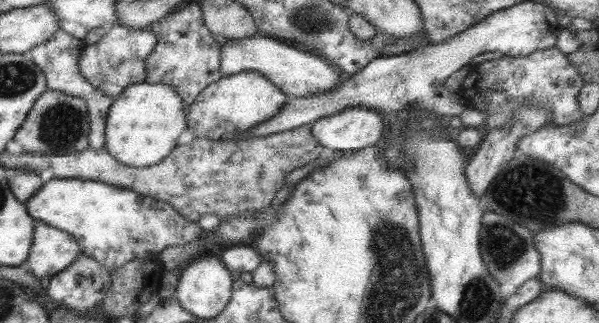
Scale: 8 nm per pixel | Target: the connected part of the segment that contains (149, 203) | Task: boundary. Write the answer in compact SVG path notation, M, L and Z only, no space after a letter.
M54 178L54 180L44 182L40 191L25 204L27 213L36 221L42 220L44 224L72 235L80 246L81 255L88 256L102 264L108 269L108 274L126 265L126 262L133 260L134 256L145 258L148 254L159 254L168 247L196 242L203 236L197 222L184 218L170 204L149 197L144 198L130 190L92 180Z

